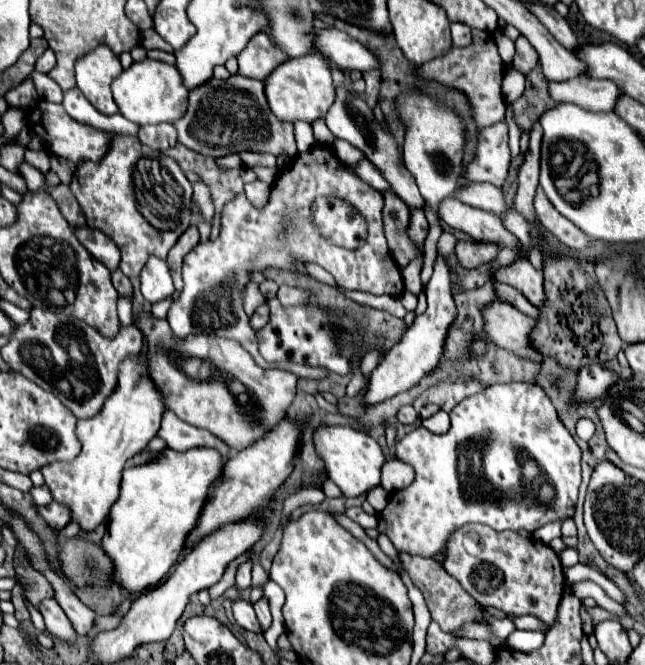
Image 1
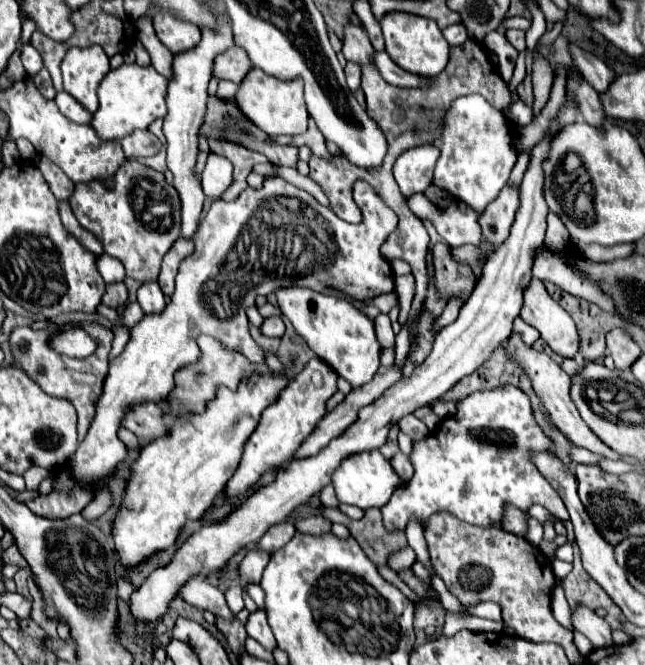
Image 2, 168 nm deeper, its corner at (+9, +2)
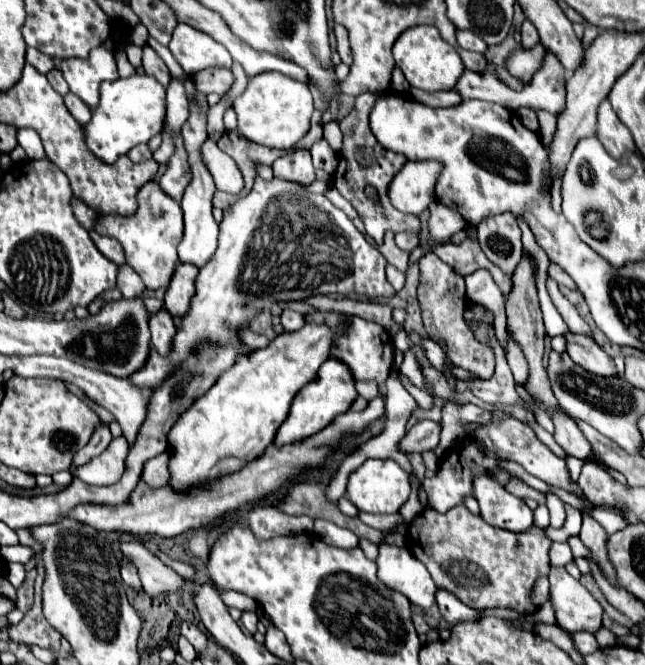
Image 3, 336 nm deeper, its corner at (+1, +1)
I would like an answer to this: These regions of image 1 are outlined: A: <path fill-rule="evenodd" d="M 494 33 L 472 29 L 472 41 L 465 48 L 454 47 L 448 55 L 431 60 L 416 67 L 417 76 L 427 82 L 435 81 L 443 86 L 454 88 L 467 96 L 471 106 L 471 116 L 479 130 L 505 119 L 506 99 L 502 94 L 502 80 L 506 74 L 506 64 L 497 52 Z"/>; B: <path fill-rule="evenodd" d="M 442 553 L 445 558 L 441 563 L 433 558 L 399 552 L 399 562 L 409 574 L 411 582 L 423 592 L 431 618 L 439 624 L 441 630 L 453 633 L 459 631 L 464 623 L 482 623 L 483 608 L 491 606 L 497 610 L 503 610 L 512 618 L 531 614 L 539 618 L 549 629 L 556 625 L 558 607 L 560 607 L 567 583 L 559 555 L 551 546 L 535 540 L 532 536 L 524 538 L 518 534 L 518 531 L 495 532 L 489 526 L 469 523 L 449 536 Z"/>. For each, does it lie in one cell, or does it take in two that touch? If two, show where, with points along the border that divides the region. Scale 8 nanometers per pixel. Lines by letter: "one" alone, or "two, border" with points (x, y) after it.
A: one
B: two, border (442, 563), (441, 565), (483, 607)

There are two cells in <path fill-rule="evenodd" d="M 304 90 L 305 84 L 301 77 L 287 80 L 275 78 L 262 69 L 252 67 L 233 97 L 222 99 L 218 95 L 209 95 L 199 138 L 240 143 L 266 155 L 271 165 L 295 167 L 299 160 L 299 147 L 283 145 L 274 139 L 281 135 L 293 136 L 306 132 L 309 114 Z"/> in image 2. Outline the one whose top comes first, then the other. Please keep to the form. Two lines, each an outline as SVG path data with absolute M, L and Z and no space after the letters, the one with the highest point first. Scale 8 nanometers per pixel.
M252 67L234 95L235 104L253 125L274 139L281 135L299 135L306 132L309 121L304 90L301 77L287 80L275 78L262 69Z
M209 95L203 126L199 128L199 138L204 137L208 140L217 139L240 143L240 145L248 147L250 150L259 151L266 155L271 165L295 167L299 160L299 147L277 143L274 138L265 134L258 126L253 125L253 122L249 121L244 113L241 113L240 107L235 104L234 96L229 99L222 99L218 95Z

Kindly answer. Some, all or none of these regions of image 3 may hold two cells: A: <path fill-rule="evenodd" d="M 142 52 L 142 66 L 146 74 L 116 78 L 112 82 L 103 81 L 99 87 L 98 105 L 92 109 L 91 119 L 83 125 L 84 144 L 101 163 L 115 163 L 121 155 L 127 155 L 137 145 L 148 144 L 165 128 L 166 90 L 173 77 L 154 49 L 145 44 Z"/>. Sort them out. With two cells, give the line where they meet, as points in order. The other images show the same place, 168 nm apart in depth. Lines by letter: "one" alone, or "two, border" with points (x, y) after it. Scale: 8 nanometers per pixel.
A: two, border (145, 74), (155, 78), (165, 90)

